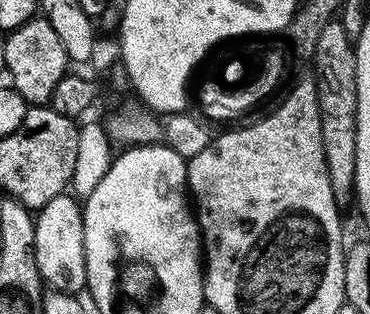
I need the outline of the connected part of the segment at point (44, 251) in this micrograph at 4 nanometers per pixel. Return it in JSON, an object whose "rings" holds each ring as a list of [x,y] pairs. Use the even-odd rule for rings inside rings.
{"rings":[[[72,195],[55,197],[35,214],[35,219],[34,255],[40,272],[40,280],[49,290],[79,294],[88,283],[84,254],[84,215],[81,202]]]}

